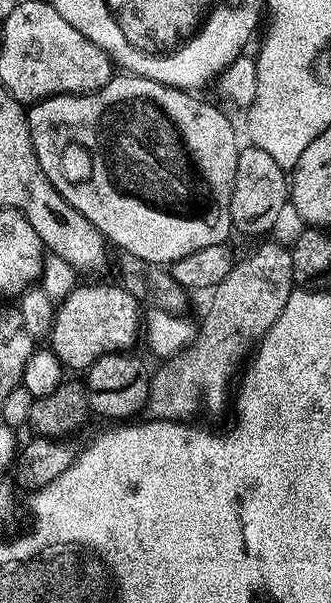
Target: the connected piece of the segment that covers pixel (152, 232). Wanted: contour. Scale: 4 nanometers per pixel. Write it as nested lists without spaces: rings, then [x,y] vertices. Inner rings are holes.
[[[116,74],[113,75],[110,82],[106,82],[106,86],[102,86],[96,92],[86,92],[82,96],[51,96],[45,100],[39,100],[37,104],[27,109],[30,138],[34,142],[34,154],[38,154],[38,162],[46,178],[50,178],[54,190],[58,190],[58,194],[62,194],[62,198],[66,198],[66,202],[70,202],[70,206],[78,210],[78,214],[85,216],[104,235],[109,245],[116,247],[117,244],[121,253],[129,252],[146,262],[170,266],[178,258],[186,258],[186,254],[194,254],[194,250],[202,250],[206,246],[218,246],[229,239],[228,235],[233,235],[230,198],[234,194],[234,174],[238,174],[238,154],[242,144],[241,141],[236,141],[236,128],[228,121],[227,114],[222,109],[215,108],[214,105],[207,104],[204,100],[199,100],[196,96],[199,95],[183,88],[171,88],[165,84],[159,84],[150,78]],[[68,146],[76,146],[84,150],[86,156],[89,156],[90,170],[94,170],[96,176],[88,176],[88,184],[68,186],[68,182],[60,180],[56,172],[56,162],[58,158],[62,158],[64,162],[64,150]]]

